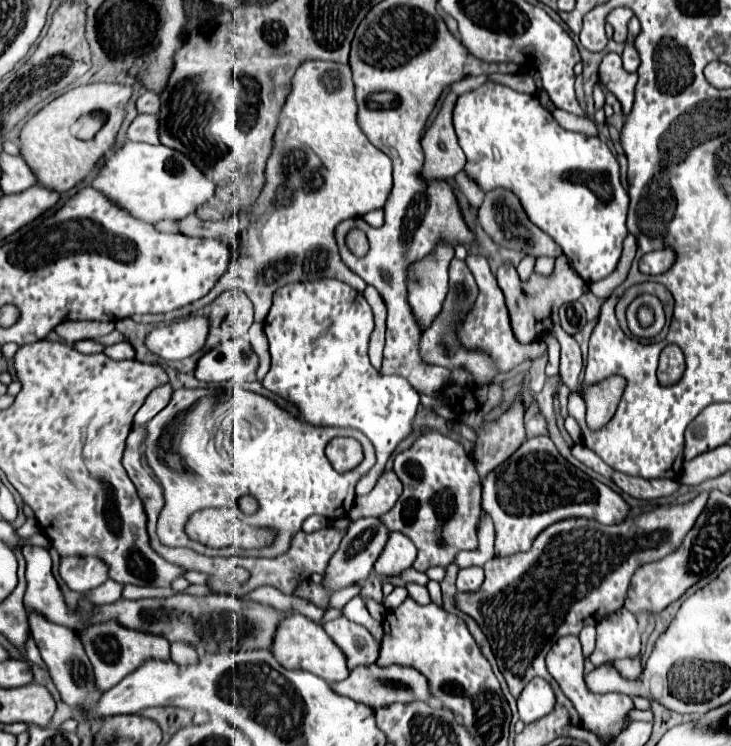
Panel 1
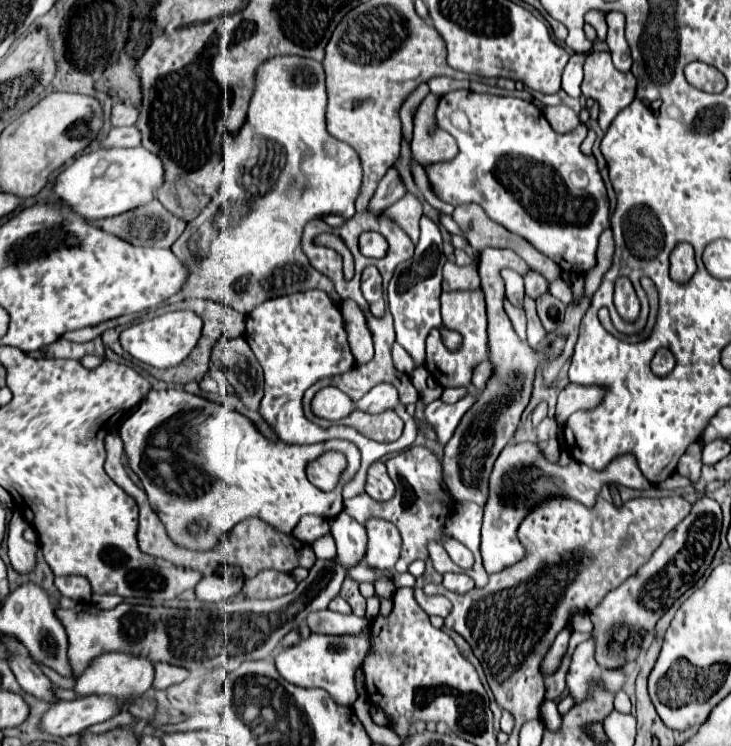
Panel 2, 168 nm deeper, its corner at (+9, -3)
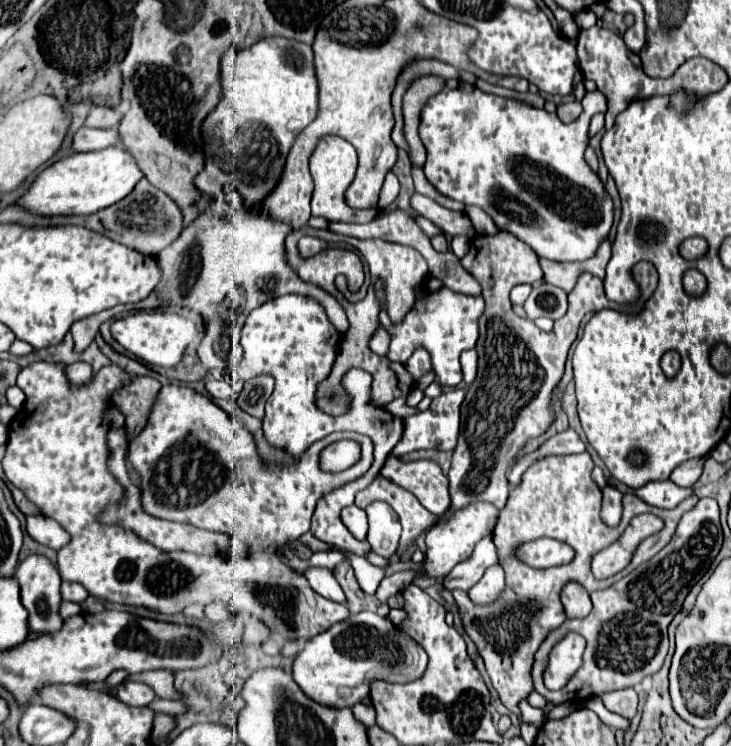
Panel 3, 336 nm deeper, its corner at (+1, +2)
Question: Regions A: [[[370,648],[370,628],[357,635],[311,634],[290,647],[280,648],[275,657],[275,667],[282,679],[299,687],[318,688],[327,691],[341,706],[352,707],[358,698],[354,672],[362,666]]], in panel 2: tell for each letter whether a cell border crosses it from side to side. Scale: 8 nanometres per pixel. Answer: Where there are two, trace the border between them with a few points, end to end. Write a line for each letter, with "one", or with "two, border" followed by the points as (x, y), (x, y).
A: one

